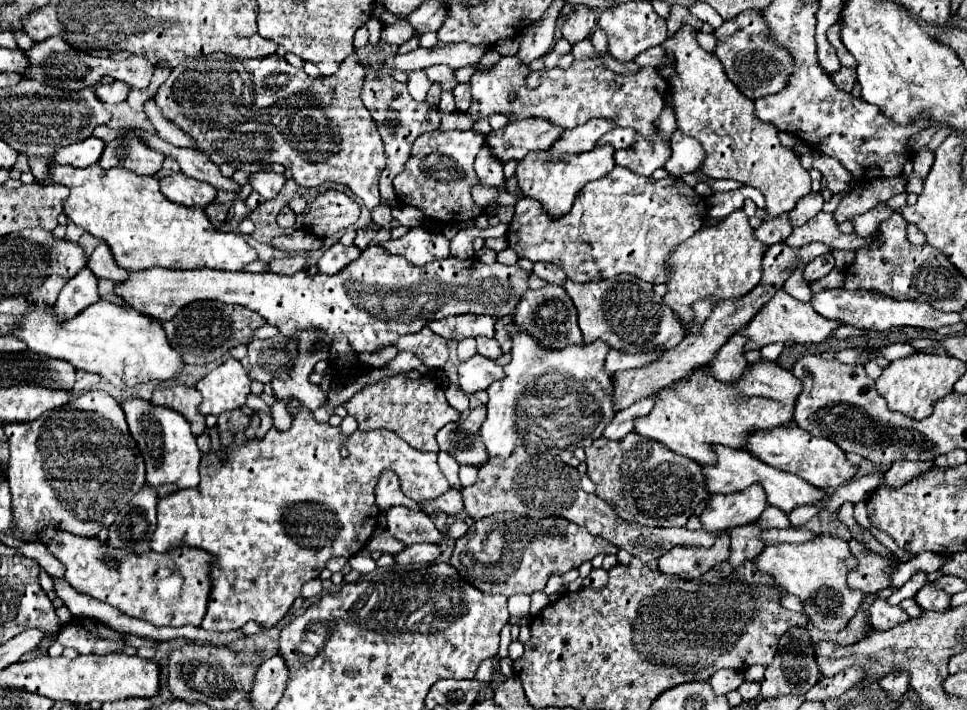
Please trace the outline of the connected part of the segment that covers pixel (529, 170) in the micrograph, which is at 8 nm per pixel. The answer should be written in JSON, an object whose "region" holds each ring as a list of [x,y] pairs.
{"region":[[[607,146],[607,148],[593,148],[593,150],[577,154],[577,156],[561,156],[561,160],[553,160],[553,156],[549,156],[549,150],[543,150],[543,152],[535,152],[533,156],[525,156],[525,160],[519,162],[515,176],[517,176],[519,188],[525,198],[533,198],[533,200],[541,202],[543,212],[547,216],[559,218],[569,212],[577,192],[587,182],[603,178],[607,172],[611,172],[615,168],[613,152],[615,150]]]}

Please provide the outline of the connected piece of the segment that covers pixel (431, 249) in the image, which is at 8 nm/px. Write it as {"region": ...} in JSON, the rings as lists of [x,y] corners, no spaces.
{"region":[[[411,228],[399,240],[387,240],[383,246],[391,254],[403,256],[413,266],[449,258],[449,240],[443,234],[433,234],[423,228]]]}

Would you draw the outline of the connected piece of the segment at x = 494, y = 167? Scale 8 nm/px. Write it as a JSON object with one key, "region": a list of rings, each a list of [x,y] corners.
{"region":[[[485,146],[477,154],[475,172],[477,172],[479,184],[497,188],[497,190],[503,186],[503,164],[499,160],[493,160],[493,156],[489,156],[489,148],[485,148]]]}

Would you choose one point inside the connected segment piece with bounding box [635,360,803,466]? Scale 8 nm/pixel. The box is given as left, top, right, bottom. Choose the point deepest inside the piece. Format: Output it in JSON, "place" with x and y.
{"place":[692,418]}

